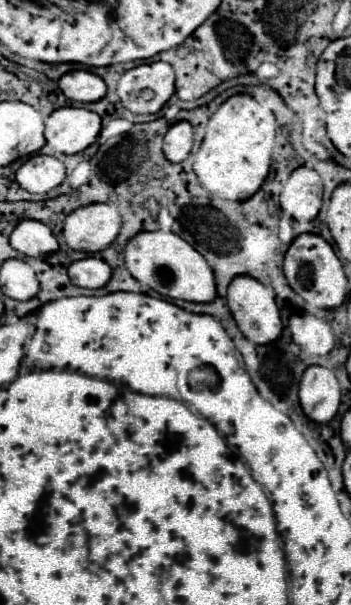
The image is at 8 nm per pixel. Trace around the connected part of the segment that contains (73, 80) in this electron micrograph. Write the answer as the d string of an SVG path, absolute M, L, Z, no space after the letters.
M70 70L62 74L58 86L62 88L64 96L80 102L94 102L106 94L104 80L88 70Z

